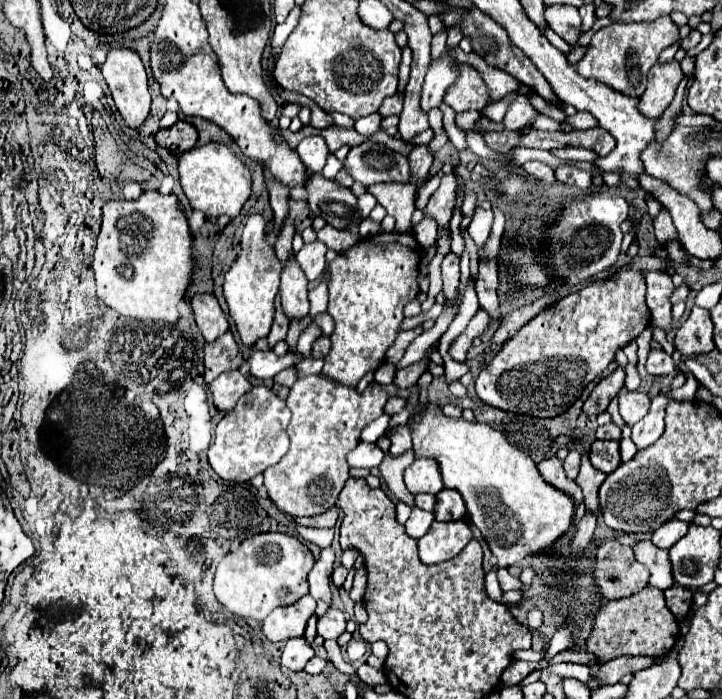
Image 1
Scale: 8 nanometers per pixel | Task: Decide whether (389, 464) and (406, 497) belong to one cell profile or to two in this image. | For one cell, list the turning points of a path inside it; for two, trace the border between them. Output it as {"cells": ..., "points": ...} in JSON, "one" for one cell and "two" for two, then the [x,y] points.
{"cells":"one","points":[[394,481]]}

